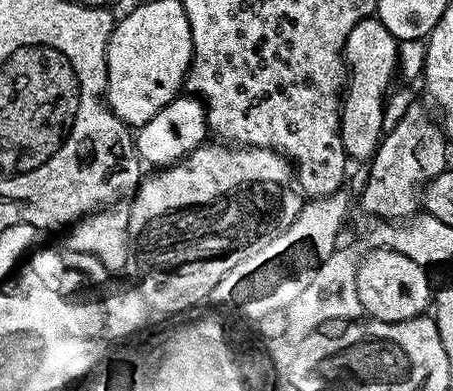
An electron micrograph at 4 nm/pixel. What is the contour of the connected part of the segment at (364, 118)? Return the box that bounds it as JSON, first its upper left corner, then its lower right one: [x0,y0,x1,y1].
[341,16,399,164]

